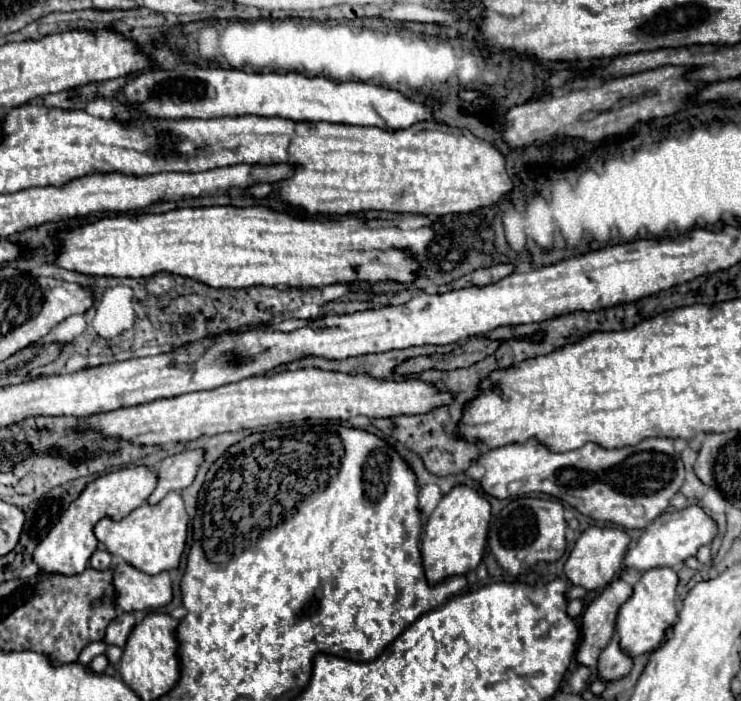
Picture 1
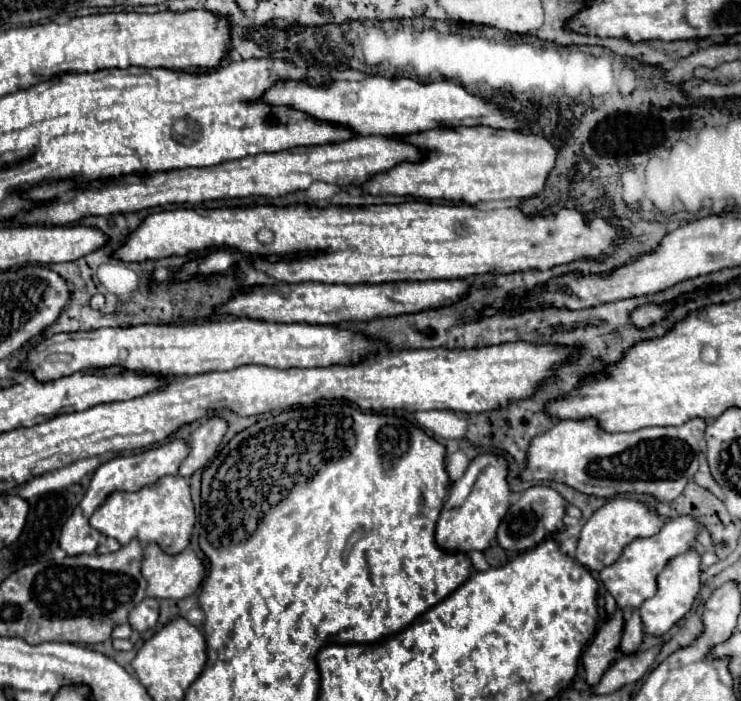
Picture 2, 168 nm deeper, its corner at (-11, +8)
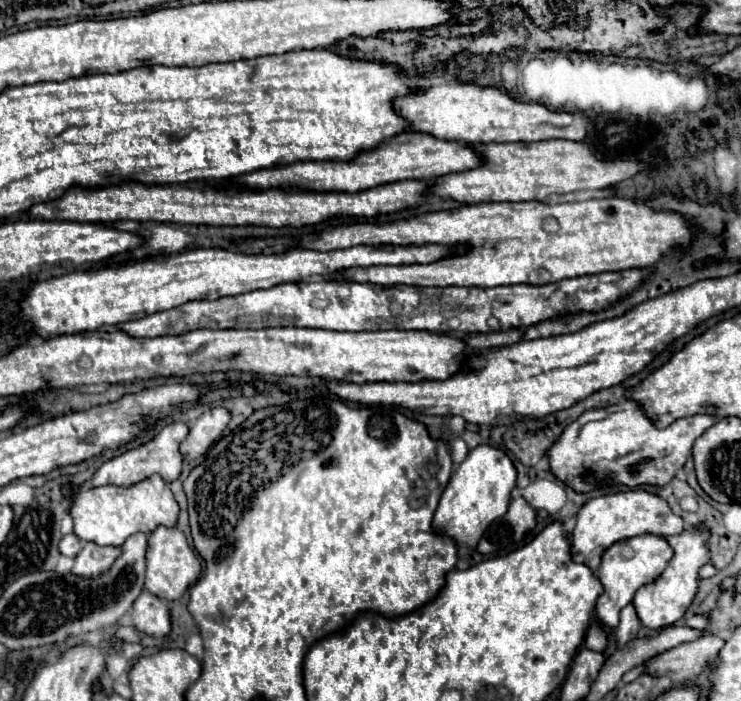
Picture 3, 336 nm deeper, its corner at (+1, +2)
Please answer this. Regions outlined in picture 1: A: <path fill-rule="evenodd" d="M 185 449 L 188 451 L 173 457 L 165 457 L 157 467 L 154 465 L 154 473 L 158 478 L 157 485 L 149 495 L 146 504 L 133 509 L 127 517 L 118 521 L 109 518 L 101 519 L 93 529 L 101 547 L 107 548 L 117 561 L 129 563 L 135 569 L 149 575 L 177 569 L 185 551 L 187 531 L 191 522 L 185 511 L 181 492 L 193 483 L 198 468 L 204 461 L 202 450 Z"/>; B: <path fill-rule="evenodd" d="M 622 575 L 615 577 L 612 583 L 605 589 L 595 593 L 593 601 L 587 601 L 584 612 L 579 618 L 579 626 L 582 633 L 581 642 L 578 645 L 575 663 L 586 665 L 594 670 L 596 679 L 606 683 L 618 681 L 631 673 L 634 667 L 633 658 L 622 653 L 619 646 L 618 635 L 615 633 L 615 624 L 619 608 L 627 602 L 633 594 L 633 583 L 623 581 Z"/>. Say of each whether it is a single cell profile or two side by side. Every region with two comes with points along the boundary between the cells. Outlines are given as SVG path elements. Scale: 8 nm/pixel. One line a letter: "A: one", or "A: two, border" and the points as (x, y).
A: two, border (180, 492), (171, 490), (155, 504), (146, 504)
B: two, border (615, 633), (600, 651), (594, 669)

